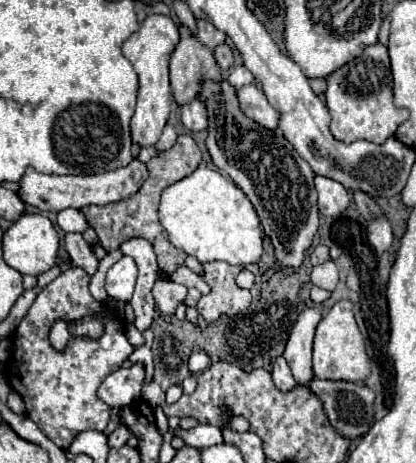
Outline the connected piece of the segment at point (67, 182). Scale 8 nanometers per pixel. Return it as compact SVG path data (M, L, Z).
M134 158L128 166L104 172L104 174L90 174L90 176L56 176L56 174L42 174L34 168L28 168L20 182L20 200L28 202L30 206L44 210L44 212L60 212L64 208L84 208L84 206L104 206L112 202L120 202L124 198L130 198L140 190L140 186L148 178L148 166Z

